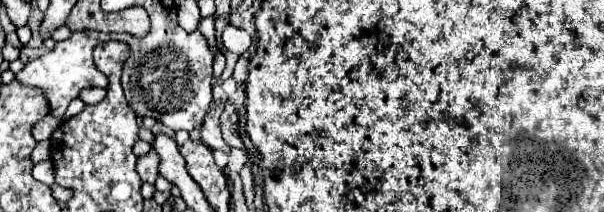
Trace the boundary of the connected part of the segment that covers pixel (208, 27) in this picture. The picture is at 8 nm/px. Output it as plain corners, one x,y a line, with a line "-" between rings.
202,17
200,21
198,21
198,31
208,39
208,45
210,45
210,49
212,49
212,53
216,53
218,51
218,47
216,47
216,31
214,31
214,17

